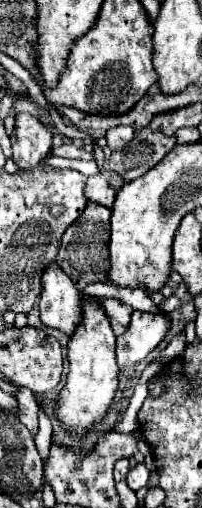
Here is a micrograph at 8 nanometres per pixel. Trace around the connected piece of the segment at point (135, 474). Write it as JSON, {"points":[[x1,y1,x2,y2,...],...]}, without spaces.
{"points":[[141,463,141,465,135,465,135,467,129,471,129,475,127,475,127,485,129,485,133,491,137,491,137,489,145,487,147,479,149,479,149,469]]}

